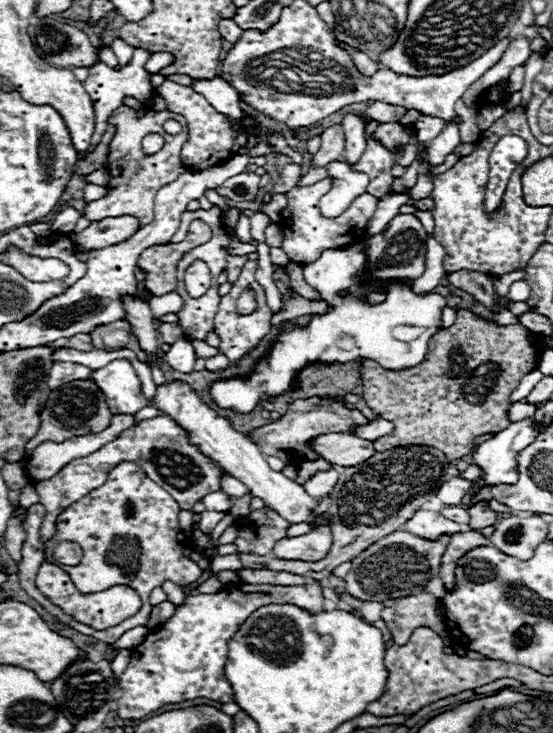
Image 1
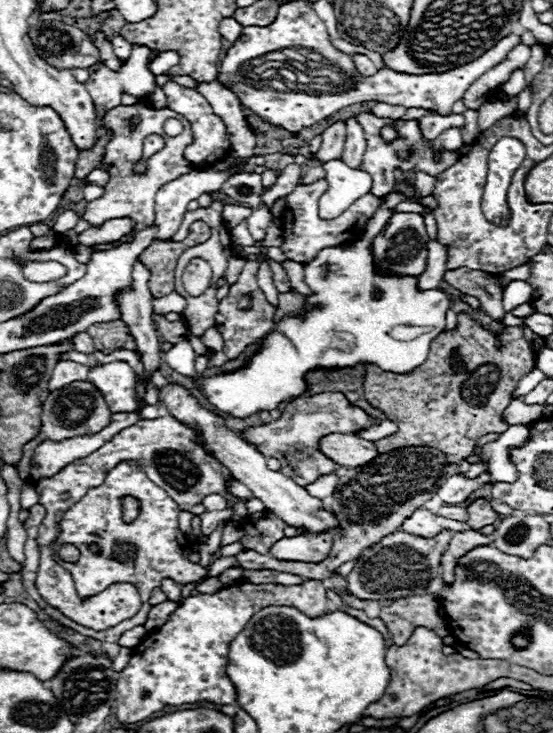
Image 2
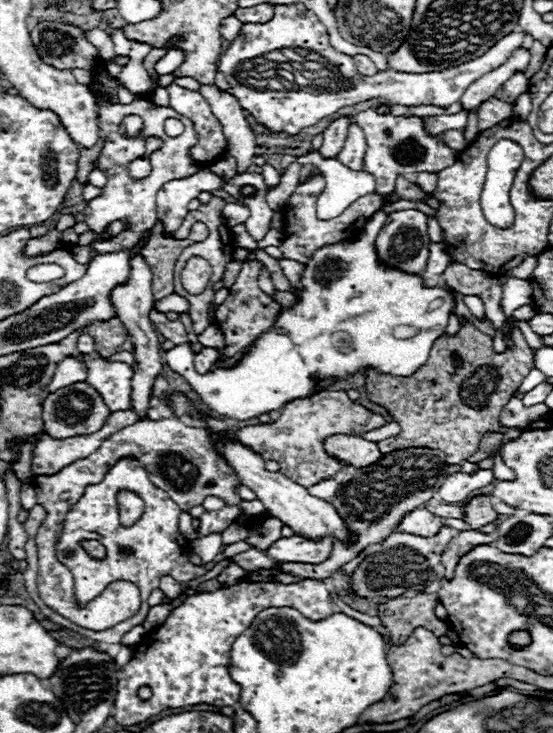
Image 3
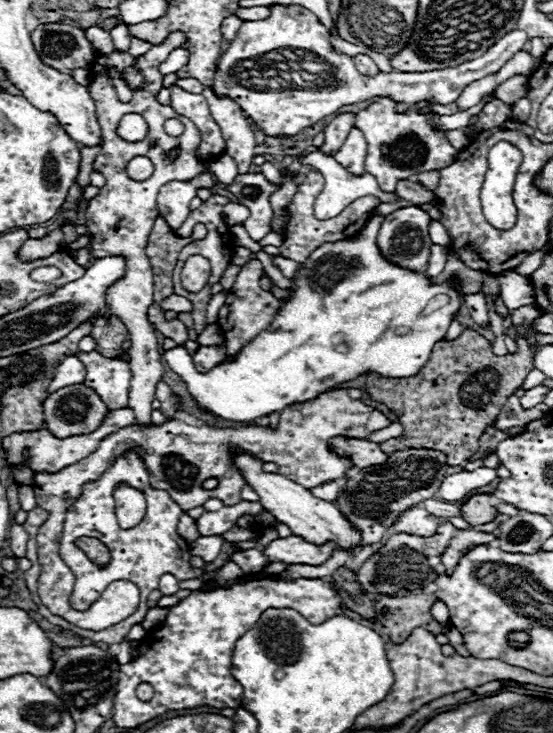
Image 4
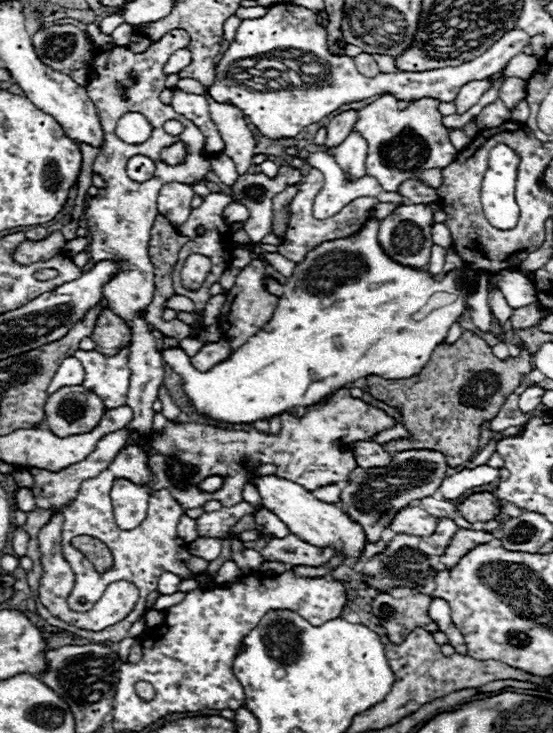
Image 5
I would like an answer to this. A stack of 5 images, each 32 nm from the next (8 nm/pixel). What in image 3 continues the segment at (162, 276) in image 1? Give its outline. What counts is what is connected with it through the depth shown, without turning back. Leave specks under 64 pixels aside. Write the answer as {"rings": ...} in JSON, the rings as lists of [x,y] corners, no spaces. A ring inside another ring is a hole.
{"rings":[[[160,224],[152,228],[152,240],[142,250],[142,256],[148,266],[158,266],[158,286],[152,286],[154,300],[160,300],[172,294],[174,286],[174,264],[180,252],[190,246],[188,240],[174,240],[172,236],[160,236]]]}

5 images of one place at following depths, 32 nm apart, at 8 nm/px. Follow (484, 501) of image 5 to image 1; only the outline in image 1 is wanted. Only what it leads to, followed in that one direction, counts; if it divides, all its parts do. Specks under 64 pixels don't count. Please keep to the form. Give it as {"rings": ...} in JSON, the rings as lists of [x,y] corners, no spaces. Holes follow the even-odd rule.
{"rings":[[[486,502],[474,504],[472,508],[468,508],[468,512],[470,512],[470,528],[474,528],[474,530],[496,524],[496,512],[490,510],[490,506]]]}

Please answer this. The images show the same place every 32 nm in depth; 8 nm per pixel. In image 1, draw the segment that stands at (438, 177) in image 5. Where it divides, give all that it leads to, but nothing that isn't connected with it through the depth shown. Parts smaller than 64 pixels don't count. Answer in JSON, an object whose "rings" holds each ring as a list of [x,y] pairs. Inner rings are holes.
{"rings":[[[420,174],[420,180],[410,190],[410,198],[412,200],[422,200],[422,198],[428,198],[430,192],[432,192],[432,178],[426,176],[426,174]]]}

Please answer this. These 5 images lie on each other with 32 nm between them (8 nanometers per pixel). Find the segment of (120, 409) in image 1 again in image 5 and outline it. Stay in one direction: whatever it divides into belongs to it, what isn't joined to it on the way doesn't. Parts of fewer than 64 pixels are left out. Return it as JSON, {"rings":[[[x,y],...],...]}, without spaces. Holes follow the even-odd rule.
{"rings":[[[78,350],[74,354],[86,368],[84,388],[96,392],[108,410],[124,406],[130,382],[128,368],[128,350],[122,350],[116,356],[104,356],[96,350]]]}

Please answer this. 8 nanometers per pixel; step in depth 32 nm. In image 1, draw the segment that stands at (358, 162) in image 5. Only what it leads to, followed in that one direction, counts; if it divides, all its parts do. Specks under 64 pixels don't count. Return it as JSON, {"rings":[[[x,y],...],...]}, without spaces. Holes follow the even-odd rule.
{"rings":[[[346,114],[342,120],[342,128],[346,132],[346,148],[344,148],[344,158],[348,164],[356,164],[356,160],[362,156],[366,148],[364,140],[364,124],[358,114]]]}

